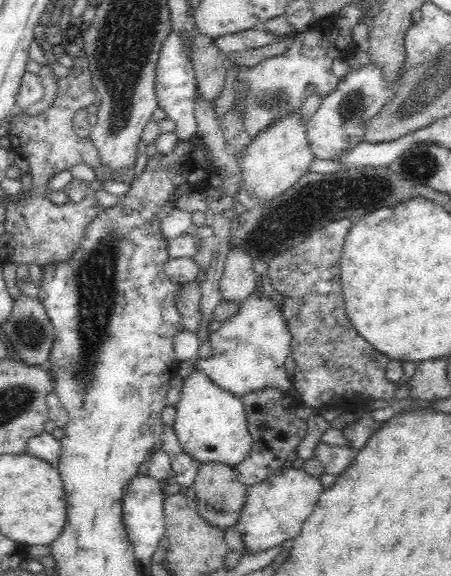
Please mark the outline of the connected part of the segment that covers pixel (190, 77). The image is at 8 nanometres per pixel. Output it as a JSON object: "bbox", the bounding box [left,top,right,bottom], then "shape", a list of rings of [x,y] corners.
{"bbox":[155,30,197,138],"shape":[[[172,30],[167,36],[156,65],[155,93],[158,106],[165,112],[165,116],[174,120],[175,133],[178,138],[192,138],[196,134],[197,122],[194,116],[195,99],[197,96],[197,80],[195,70],[191,64],[189,50],[186,49],[180,34]]]}

